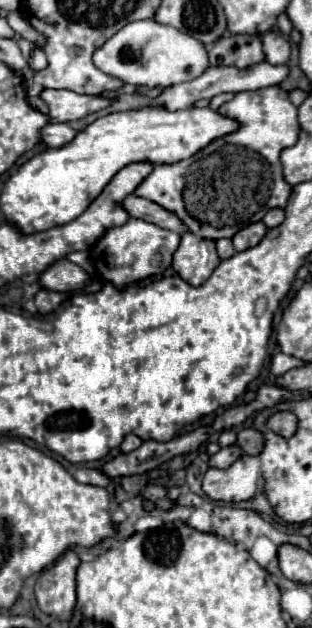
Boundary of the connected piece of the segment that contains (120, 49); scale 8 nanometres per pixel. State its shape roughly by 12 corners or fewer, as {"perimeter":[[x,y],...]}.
{"perimeter":[[154,20],[126,24],[92,62],[126,84],[202,74],[202,42]]}

